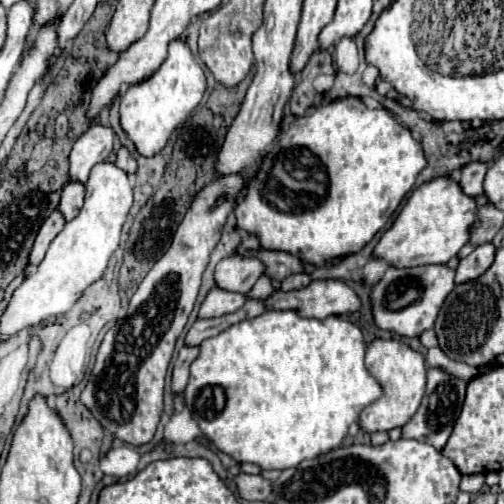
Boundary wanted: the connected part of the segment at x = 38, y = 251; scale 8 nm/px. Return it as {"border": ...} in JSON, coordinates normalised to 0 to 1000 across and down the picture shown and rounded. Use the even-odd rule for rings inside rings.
{"border":[[[107,417],[107,421],[91,433],[91,440],[83,444],[83,452],[75,456],[67,492],[63,492],[63,500],[60,500],[60,524],[79,524],[79,520],[83,520],[83,512],[87,512],[99,480],[123,460],[127,444],[131,444],[131,437],[127,437],[127,429],[123,429],[119,417]]]}

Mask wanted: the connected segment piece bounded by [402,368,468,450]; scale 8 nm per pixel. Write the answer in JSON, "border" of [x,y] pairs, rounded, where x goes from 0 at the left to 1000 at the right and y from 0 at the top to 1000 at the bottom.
{"border":[[[853,730],[849,734],[845,782],[837,790],[837,802],[833,802],[829,817],[817,825],[817,833],[810,841],[802,841],[798,869],[821,869],[821,873],[857,881],[861,889],[877,893],[889,865],[893,865],[893,857],[897,857],[897,849],[901,849],[909,817],[917,813],[921,786],[925,786],[925,766],[929,766],[925,754],[897,746],[897,742],[881,738],[877,730]]]}

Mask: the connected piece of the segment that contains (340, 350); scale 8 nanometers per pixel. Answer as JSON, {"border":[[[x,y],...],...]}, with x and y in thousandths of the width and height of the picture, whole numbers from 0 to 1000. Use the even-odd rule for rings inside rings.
{"border":[[[536,615],[500,635],[480,635],[397,683],[397,706],[377,726],[377,754],[365,774],[369,806],[409,869],[464,913],[512,921],[520,933],[579,929],[599,913],[671,889],[714,817],[758,790],[762,770],[730,738],[722,698],[722,667],[690,635],[671,627],[627,635],[603,631],[587,615]],[[429,770],[444,782],[444,802],[433,798]]]}

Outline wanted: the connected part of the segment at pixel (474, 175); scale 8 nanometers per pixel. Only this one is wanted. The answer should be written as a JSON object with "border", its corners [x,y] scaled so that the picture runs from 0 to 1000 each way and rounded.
{"border":[[[933,321],[929,329],[921,329],[913,365],[917,365],[917,377],[921,377],[929,389],[952,389],[952,385],[960,381],[956,361],[960,361],[964,337],[968,337],[964,321]]]}

